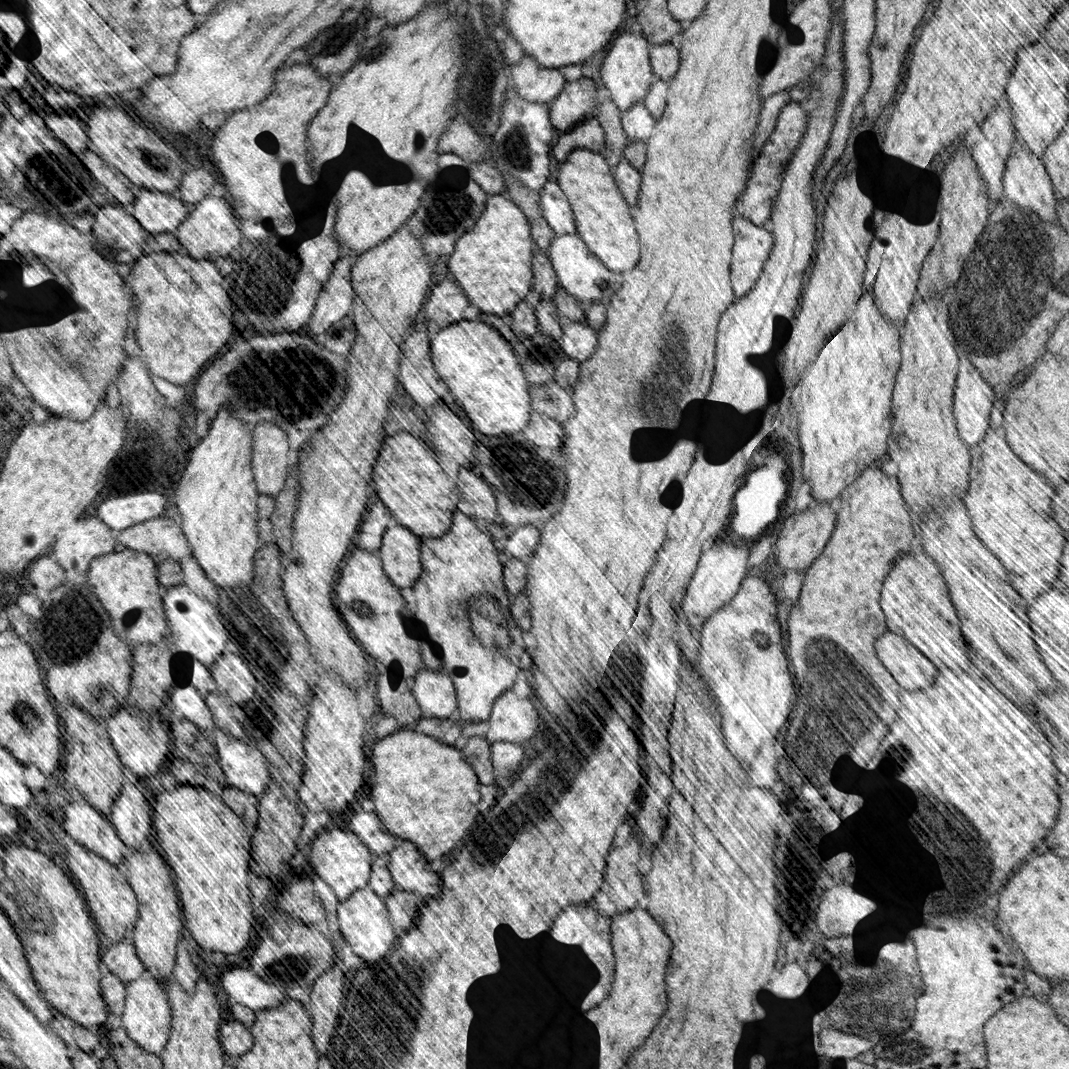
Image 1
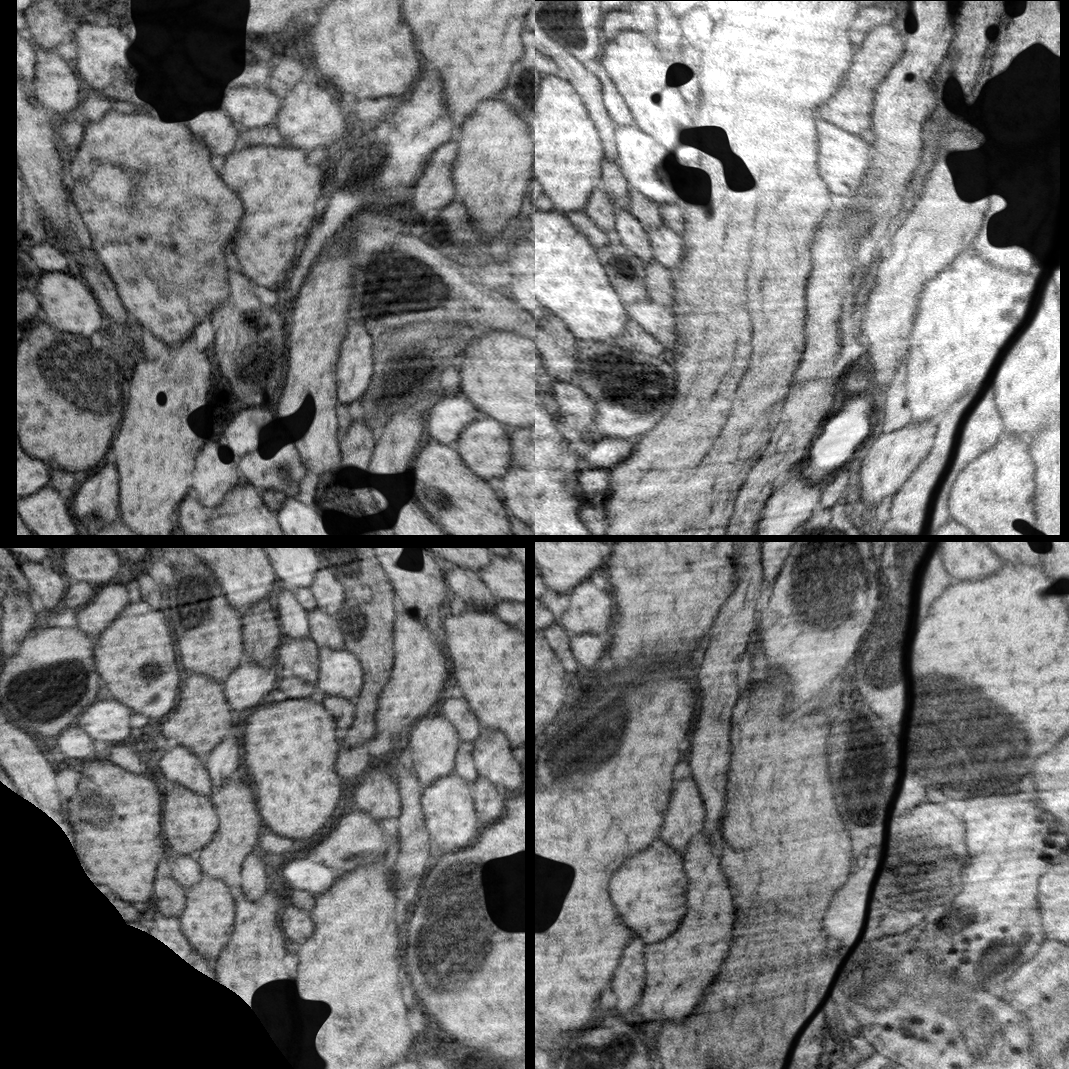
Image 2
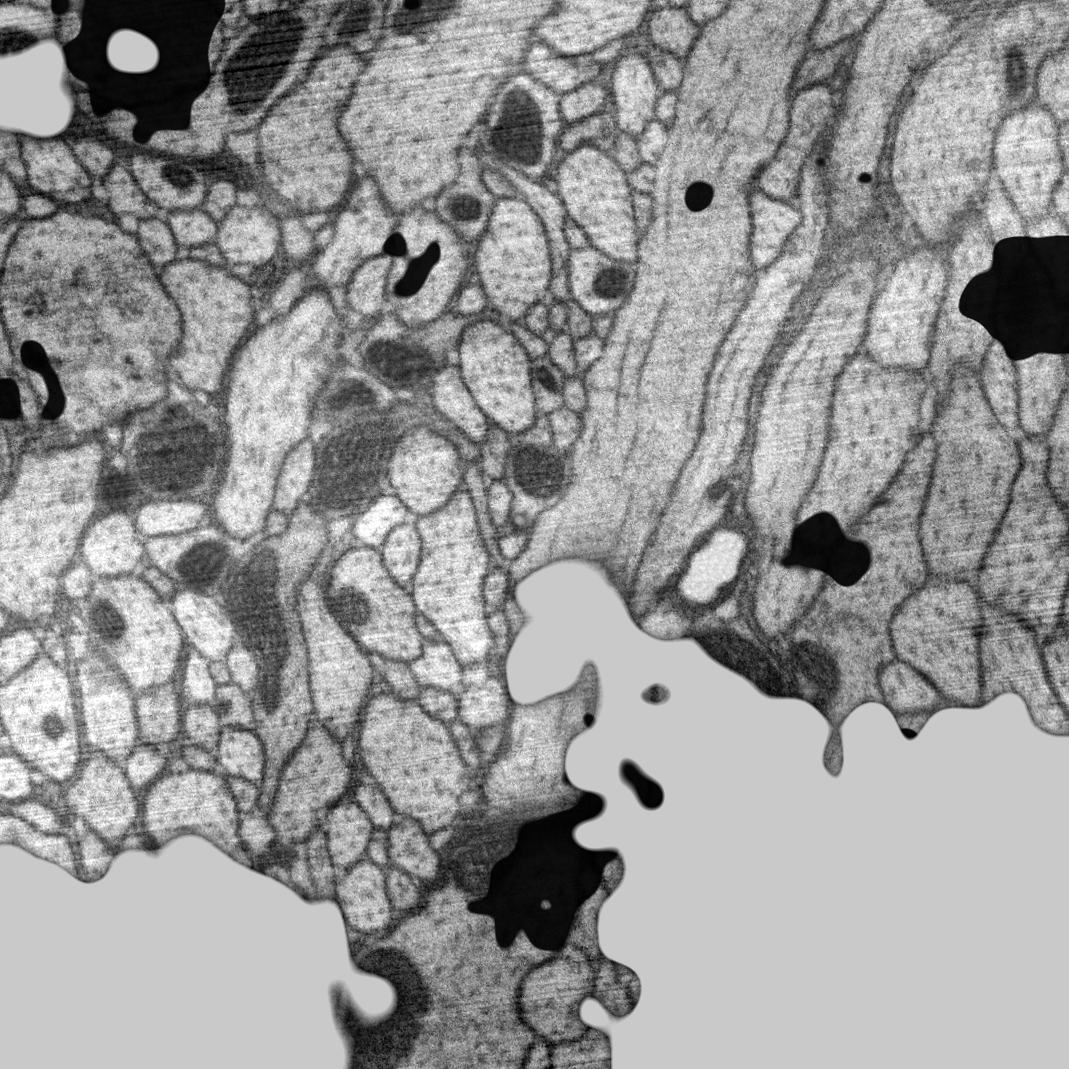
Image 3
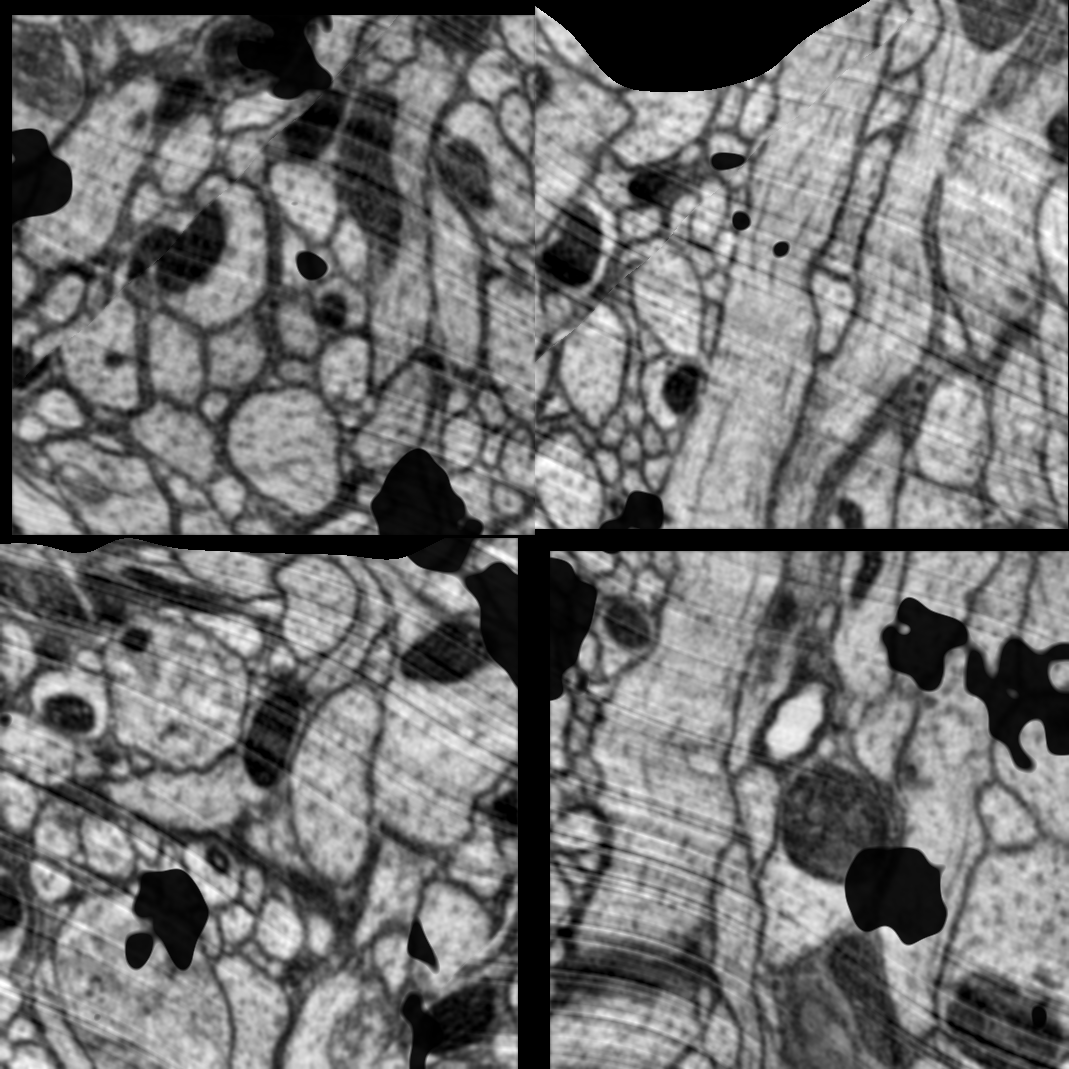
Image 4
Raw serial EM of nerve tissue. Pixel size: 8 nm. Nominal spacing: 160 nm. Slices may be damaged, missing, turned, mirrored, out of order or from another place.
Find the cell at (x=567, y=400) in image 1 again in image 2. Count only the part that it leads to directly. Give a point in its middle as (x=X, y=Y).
(x=659, y=321)

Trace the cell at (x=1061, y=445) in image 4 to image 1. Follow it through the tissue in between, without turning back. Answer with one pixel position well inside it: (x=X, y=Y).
(x=973, y=400)

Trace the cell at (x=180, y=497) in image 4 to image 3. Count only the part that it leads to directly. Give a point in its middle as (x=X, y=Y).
(x=99, y=857)

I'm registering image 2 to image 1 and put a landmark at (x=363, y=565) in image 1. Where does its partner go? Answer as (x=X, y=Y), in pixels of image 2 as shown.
(x=444, y=458)

